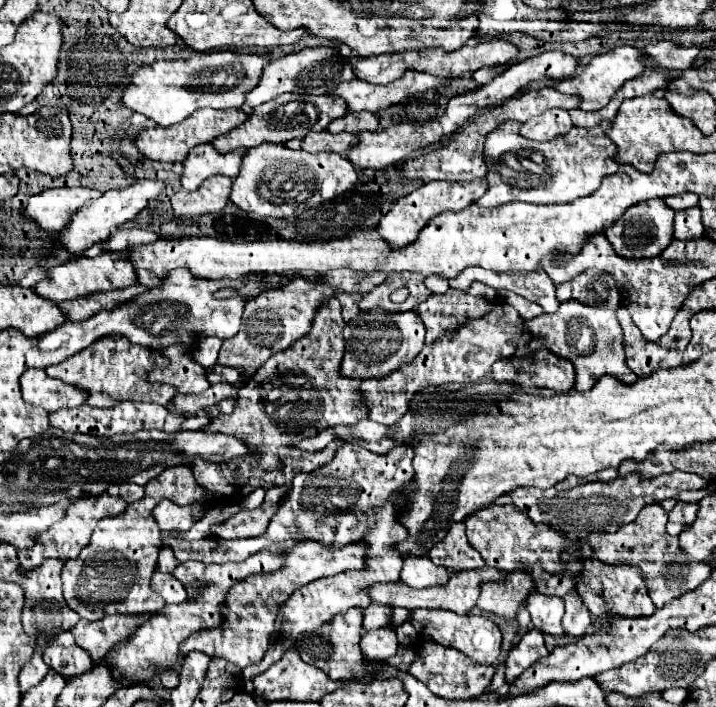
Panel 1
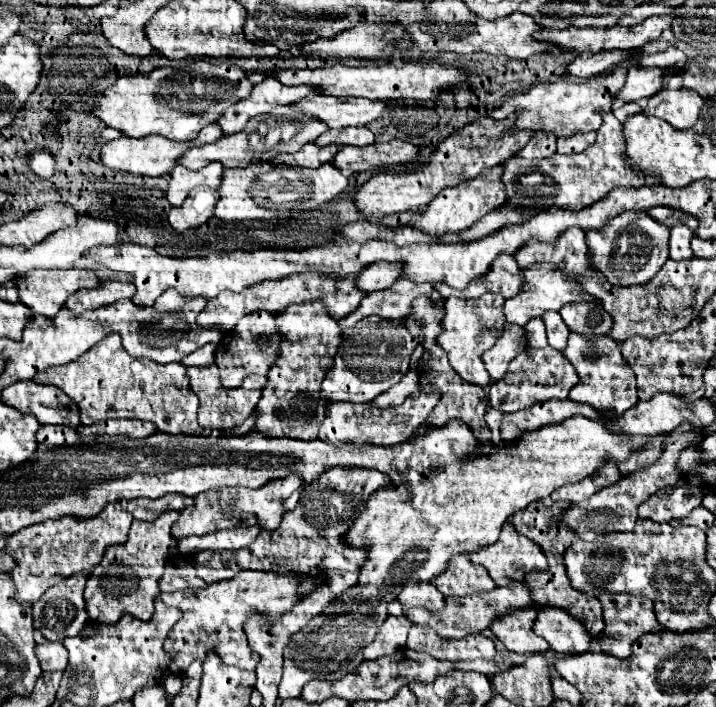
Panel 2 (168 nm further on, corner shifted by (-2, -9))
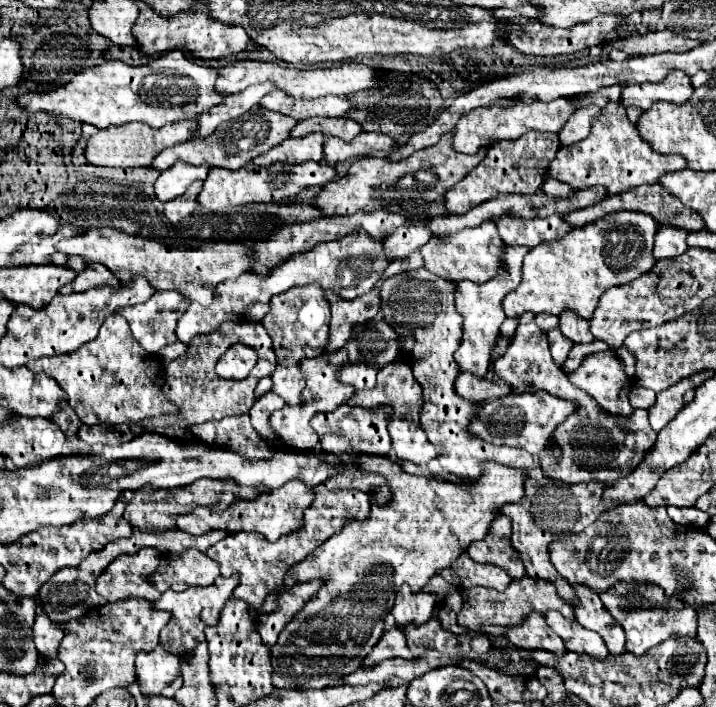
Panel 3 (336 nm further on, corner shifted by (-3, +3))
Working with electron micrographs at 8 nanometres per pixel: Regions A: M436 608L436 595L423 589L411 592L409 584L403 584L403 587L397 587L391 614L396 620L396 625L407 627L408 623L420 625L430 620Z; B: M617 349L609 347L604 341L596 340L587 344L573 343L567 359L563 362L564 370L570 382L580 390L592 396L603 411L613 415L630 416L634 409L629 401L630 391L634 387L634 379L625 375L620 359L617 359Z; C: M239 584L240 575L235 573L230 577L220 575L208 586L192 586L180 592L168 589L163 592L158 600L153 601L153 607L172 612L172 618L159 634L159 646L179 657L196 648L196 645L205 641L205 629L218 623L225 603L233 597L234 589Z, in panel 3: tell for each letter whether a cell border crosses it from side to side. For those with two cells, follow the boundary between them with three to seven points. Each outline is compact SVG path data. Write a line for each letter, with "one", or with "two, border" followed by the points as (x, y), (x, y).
A: one
B: two, border (609, 347), (587, 354), (581, 360), (578, 367), (567, 374)
C: one

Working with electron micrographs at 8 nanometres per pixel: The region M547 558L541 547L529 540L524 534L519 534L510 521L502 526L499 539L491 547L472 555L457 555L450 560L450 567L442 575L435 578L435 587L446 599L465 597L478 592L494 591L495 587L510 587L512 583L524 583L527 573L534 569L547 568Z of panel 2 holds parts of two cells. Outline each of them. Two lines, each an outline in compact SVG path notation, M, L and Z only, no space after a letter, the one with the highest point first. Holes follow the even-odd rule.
M509 520L502 526L499 539L491 544L491 547L482 548L482 551L469 555L469 560L473 564L484 566L489 576L495 581L496 587L510 587L512 583L524 583L527 573L534 569L544 570L548 566L541 547L524 534L515 531Z
M469 555L454 557L447 571L434 580L434 586L446 599L494 591L496 587L484 566L471 563Z

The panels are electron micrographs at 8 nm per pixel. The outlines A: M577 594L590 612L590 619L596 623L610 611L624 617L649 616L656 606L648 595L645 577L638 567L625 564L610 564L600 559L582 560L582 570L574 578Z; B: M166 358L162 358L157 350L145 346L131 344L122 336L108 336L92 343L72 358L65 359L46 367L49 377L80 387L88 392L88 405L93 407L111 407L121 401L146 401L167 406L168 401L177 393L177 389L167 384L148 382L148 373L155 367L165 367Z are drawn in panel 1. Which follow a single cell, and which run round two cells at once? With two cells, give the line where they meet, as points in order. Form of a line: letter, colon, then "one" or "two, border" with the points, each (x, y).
A: one
B: one

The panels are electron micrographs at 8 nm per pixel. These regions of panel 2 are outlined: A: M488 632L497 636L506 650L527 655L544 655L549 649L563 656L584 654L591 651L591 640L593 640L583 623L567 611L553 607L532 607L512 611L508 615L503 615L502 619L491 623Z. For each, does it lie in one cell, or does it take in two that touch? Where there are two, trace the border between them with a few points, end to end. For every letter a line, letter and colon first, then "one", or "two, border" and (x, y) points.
A: two, border (538, 608), (532, 627), (547, 642), (550, 648)

